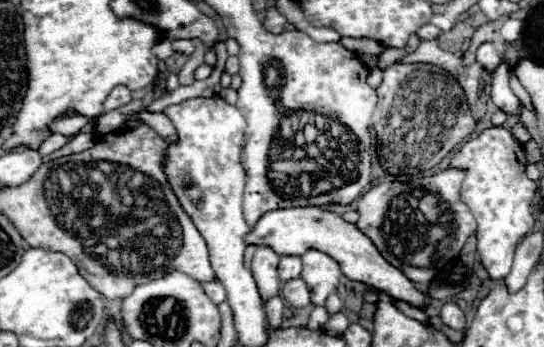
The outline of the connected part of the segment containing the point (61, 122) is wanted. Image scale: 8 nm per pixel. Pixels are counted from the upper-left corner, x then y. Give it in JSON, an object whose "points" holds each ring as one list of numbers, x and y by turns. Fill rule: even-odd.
{"points":[[63,113,63,117,55,117,55,121,51,121,51,131,73,137,75,133,79,133,87,125,87,121,89,119,79,117,79,113,71,113,71,115]]}

